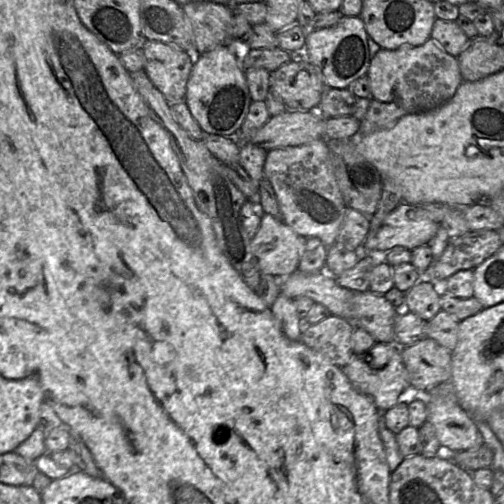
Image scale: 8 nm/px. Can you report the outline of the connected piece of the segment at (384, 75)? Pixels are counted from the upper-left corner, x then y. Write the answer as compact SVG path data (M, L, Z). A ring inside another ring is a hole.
M434 40L396 50L380 49L371 59L366 73L371 98L395 103L407 113L434 110L449 101L463 82L456 57L446 53Z

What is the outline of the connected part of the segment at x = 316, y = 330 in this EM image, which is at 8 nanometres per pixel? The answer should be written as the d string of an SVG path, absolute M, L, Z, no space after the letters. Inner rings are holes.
M330 314L318 323L305 325L299 341L342 368L354 356L351 349L353 330L348 320Z

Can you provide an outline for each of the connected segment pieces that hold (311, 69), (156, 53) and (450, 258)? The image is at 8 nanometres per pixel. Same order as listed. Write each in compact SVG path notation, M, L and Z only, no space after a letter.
M294 57L270 73L270 91L289 110L316 111L325 90L321 72L305 58Z
M147 40L143 45L144 71L171 104L185 101L186 86L194 64L191 52L174 45Z
M492 229L471 230L463 235L449 238L439 257L420 273L420 280L439 288L454 273L476 268L503 245L497 231Z

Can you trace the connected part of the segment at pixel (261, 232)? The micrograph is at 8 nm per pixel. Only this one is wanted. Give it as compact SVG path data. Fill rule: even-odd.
M263 212L258 231L251 240L261 273L286 277L295 272L300 264L305 239L280 218Z

